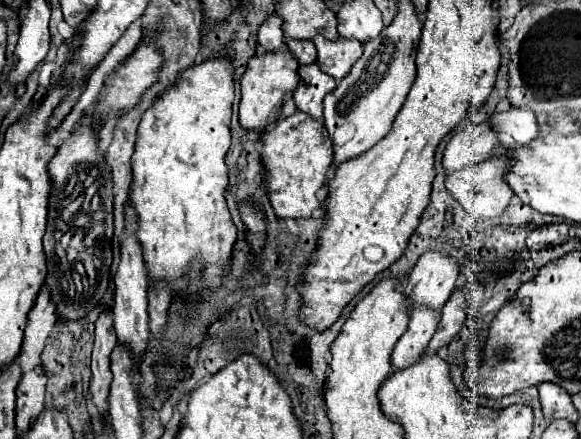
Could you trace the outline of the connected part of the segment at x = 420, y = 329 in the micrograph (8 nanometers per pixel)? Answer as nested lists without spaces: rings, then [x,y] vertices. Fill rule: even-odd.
[[[415,307],[409,315],[409,327],[403,337],[397,341],[395,351],[391,355],[393,371],[403,371],[421,361],[427,343],[435,333],[435,325],[439,323],[439,311],[419,309]]]

